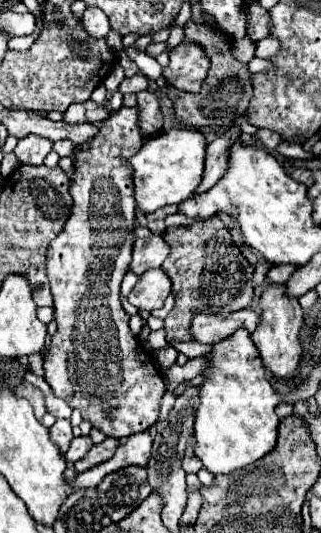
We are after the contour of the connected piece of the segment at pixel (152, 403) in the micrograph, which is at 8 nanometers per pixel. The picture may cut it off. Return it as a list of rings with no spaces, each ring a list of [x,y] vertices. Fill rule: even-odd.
[[[122,106],[118,112],[112,112],[108,116],[108,120],[104,120],[102,124],[98,124],[98,132],[96,136],[86,144],[86,146],[78,146],[76,152],[74,152],[74,180],[70,182],[70,194],[72,194],[72,210],[70,210],[70,216],[68,216],[68,222],[64,224],[64,230],[50,242],[48,246],[48,252],[46,252],[46,266],[48,266],[48,280],[50,280],[50,288],[52,288],[52,296],[54,296],[54,320],[58,324],[58,330],[56,334],[52,336],[52,344],[50,348],[46,350],[44,354],[44,380],[50,384],[54,396],[58,398],[64,398],[66,404],[70,408],[76,408],[82,412],[82,418],[88,420],[92,426],[100,428],[106,436],[112,436],[112,438],[126,438],[126,436],[132,436],[136,432],[146,432],[150,426],[156,424],[158,420],[158,408],[160,408],[160,402],[162,402],[162,396],[166,392],[166,386],[164,386],[164,380],[160,376],[160,372],[156,370],[154,362],[152,362],[152,356],[148,356],[148,352],[144,352],[144,348],[140,346],[138,338],[132,334],[132,330],[128,328],[128,314],[124,312],[122,308],[122,302],[120,302],[120,282],[124,278],[124,274],[128,272],[128,262],[132,260],[132,246],[134,246],[134,218],[136,218],[136,200],[134,200],[134,192],[132,192],[132,166],[128,164],[126,158],[130,158],[132,154],[136,154],[144,142],[138,126],[136,126],[136,116],[138,116],[138,108],[126,108]],[[110,410],[118,410],[118,416],[114,420],[108,418],[108,412]]]

